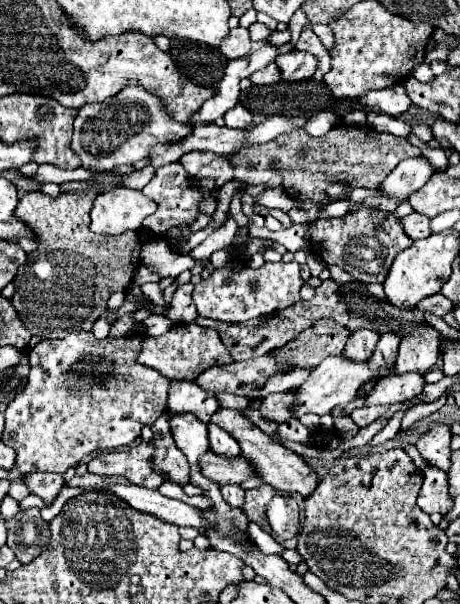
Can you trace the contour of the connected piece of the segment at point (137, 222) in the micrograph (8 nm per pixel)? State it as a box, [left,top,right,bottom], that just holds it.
[91,187,157,235]

